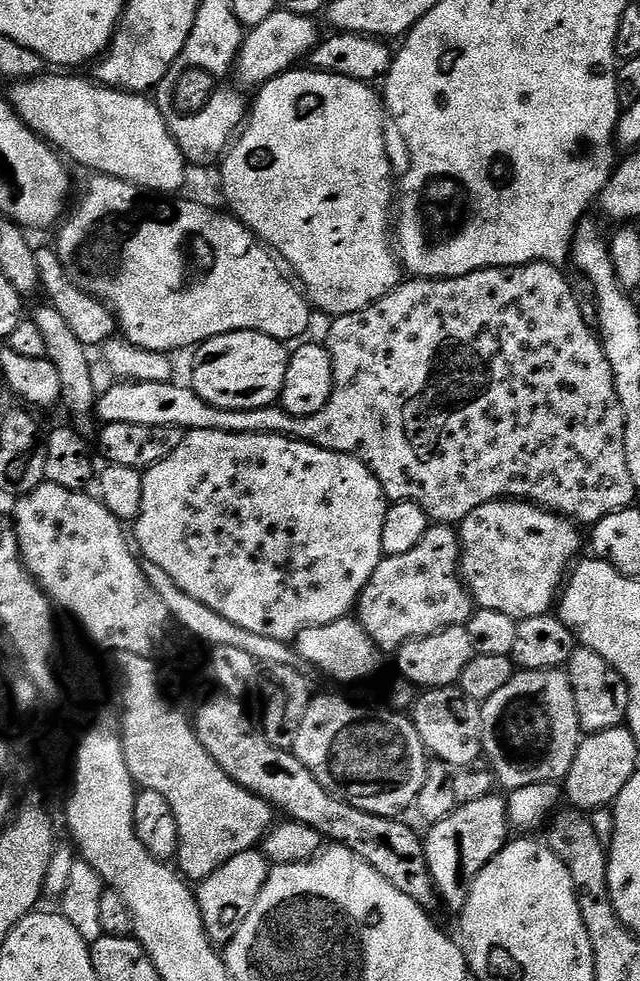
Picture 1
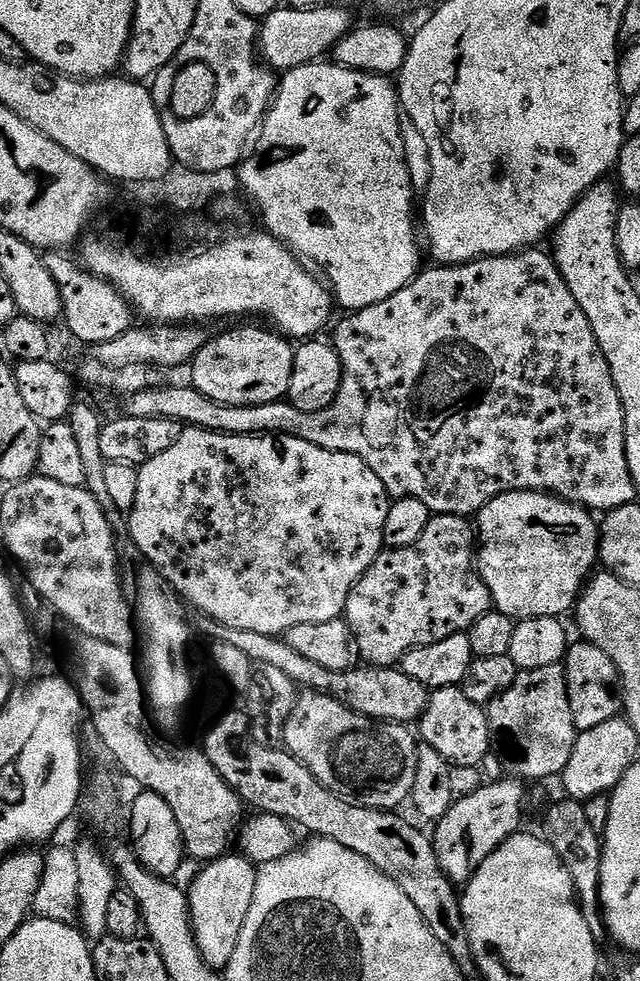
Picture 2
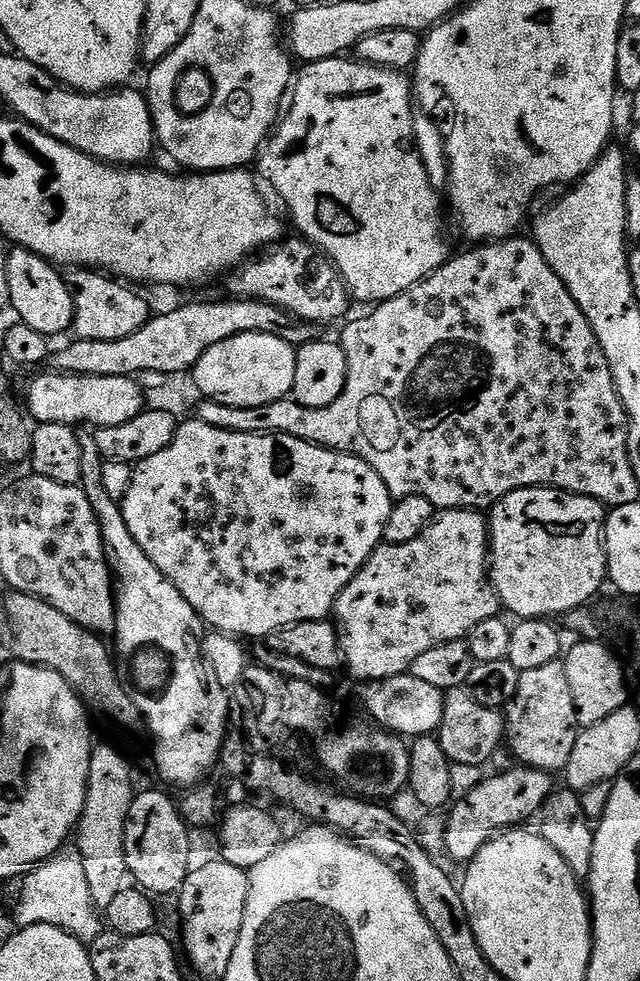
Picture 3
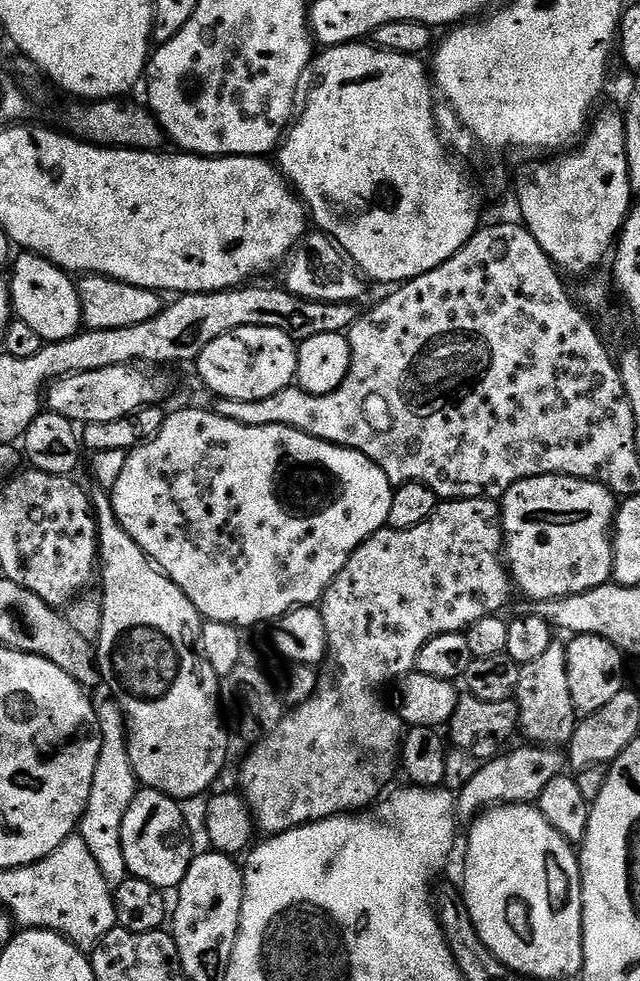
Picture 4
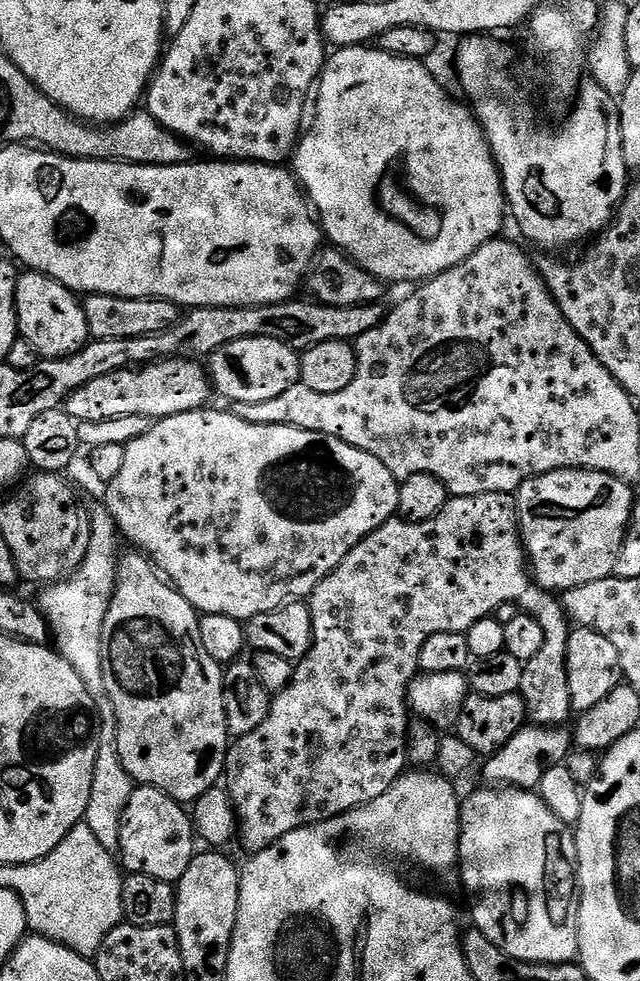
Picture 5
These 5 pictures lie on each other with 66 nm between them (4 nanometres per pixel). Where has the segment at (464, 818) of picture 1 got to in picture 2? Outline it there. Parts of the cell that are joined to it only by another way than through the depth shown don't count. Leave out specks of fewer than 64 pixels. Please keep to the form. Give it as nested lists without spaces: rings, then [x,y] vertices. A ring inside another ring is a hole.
[[[503,778],[498,782],[488,782],[474,794],[453,801],[450,810],[435,823],[432,832],[433,844],[438,854],[438,862],[453,884],[463,886],[472,875],[494,854],[502,842],[517,833],[522,820],[524,794],[527,788],[523,781],[515,778]]]

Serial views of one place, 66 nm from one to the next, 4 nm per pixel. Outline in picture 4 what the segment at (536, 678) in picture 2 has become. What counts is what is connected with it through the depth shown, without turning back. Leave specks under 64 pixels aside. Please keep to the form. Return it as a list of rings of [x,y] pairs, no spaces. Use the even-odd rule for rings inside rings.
[[[553,646],[546,654],[542,654],[542,658],[538,658],[538,662],[521,667],[514,703],[520,710],[519,727],[533,740],[533,745],[567,745],[572,738],[572,731],[576,729],[578,717],[570,698],[568,653],[563,647]]]

